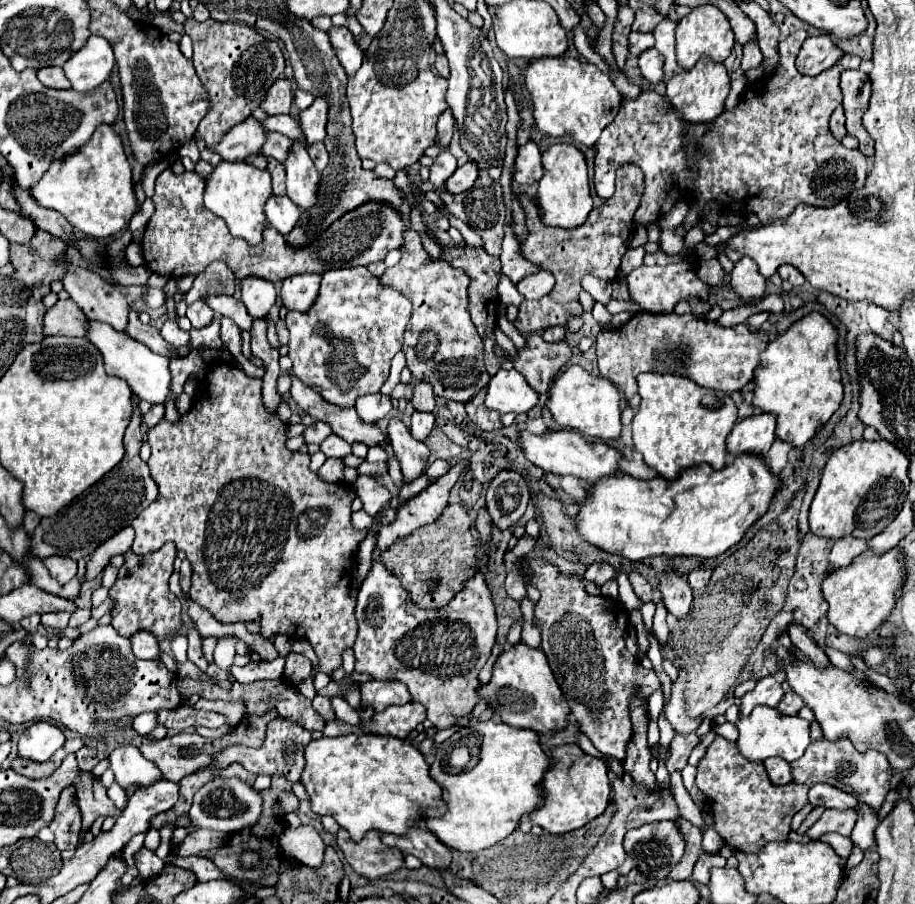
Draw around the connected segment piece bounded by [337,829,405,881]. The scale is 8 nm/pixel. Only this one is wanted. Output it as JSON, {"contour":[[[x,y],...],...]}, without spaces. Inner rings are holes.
{"contour":[[[339,829],[337,845],[353,871],[367,877],[369,881],[381,879],[383,875],[397,871],[405,863],[403,853],[395,847],[387,847],[377,831],[369,831],[359,843],[355,843],[345,829]]]}

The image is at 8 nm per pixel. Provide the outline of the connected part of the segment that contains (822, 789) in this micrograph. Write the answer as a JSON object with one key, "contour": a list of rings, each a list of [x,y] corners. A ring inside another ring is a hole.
{"contour":[[[817,783],[809,789],[809,803],[813,807],[833,807],[833,809],[847,809],[857,807],[857,799],[851,793],[839,791],[837,787],[831,787],[829,783]]]}

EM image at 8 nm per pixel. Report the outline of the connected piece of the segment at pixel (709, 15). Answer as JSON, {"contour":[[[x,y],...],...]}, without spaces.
{"contour":[[[701,5],[691,9],[691,13],[677,23],[675,33],[677,33],[677,61],[681,69],[691,69],[701,55],[707,55],[713,61],[725,61],[735,43],[733,29],[727,17],[715,5]]]}

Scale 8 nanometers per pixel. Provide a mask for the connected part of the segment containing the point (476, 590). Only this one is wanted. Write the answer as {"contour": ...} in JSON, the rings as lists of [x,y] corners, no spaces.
{"contour":[[[375,561],[369,575],[363,579],[359,593],[357,593],[357,607],[355,607],[355,619],[359,623],[357,643],[353,646],[355,654],[355,671],[367,673],[375,681],[391,681],[399,679],[399,683],[407,685],[411,693],[411,701],[403,707],[389,707],[385,713],[377,713],[373,721],[363,721],[361,727],[367,733],[377,735],[393,735],[399,739],[405,739],[409,731],[413,731],[419,723],[425,721],[425,709],[427,719],[437,729],[447,729],[457,723],[457,719],[471,713],[475,703],[479,701],[475,695],[475,687],[479,685],[477,675],[487,663],[491,655],[491,647],[495,643],[497,635],[497,621],[495,621],[495,605],[491,601],[491,593],[487,589],[487,583],[483,575],[477,571],[471,577],[463,581],[463,589],[445,605],[445,609],[421,609],[417,603],[411,601],[409,593],[401,587],[399,577],[395,577],[381,561]]]}

